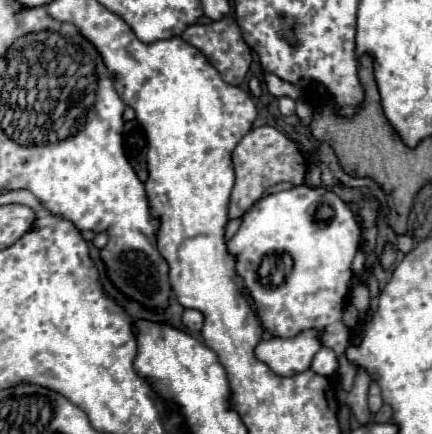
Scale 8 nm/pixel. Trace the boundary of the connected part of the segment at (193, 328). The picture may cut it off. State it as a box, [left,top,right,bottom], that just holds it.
[182,309,204,333]

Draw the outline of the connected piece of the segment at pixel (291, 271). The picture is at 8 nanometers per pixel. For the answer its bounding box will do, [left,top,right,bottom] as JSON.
[228,185,358,355]

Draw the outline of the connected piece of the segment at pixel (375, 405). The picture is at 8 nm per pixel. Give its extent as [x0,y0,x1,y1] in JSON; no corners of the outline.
[368,381,382,413]

